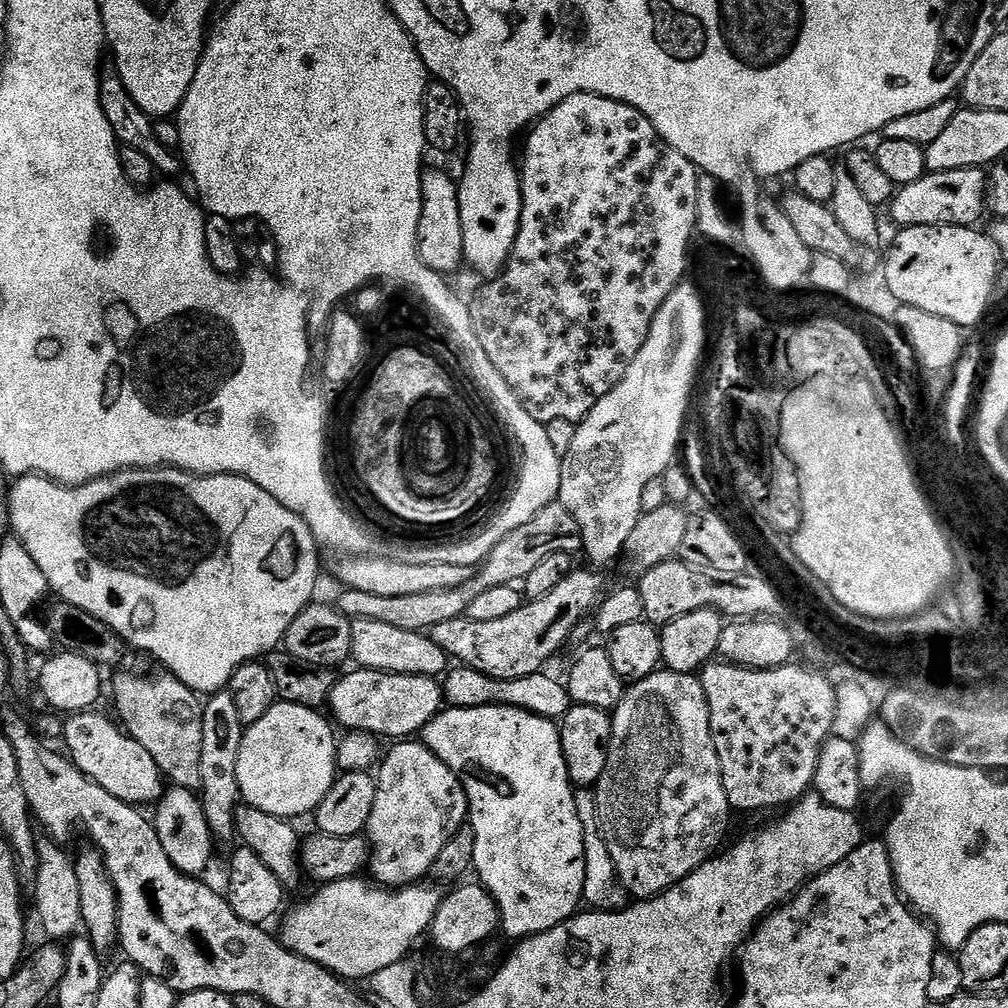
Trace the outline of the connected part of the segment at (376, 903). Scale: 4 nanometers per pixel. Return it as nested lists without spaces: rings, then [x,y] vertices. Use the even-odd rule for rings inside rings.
[[[351,876],[345,880],[335,880],[329,884],[321,884],[309,900],[301,902],[297,908],[289,907],[283,917],[284,925],[278,931],[281,944],[294,954],[306,958],[310,962],[318,962],[326,970],[330,970],[341,980],[349,982],[368,982],[371,977],[386,968],[406,960],[416,939],[424,936],[432,925],[432,919],[438,912],[439,904],[446,895],[445,889],[436,882],[417,882],[407,888],[385,888],[369,882],[367,879]]]

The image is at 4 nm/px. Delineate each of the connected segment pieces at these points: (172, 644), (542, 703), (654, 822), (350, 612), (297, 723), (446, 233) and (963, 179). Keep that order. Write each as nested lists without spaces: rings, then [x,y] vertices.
[[[126,468],[123,472],[111,472],[109,476],[103,476],[97,480],[91,480],[85,484],[77,484],[69,486],[66,484],[57,484],[55,480],[49,480],[47,476],[21,476],[11,485],[8,494],[8,509],[10,510],[10,518],[12,519],[11,531],[26,546],[26,550],[30,550],[34,562],[38,562],[42,574],[46,574],[48,579],[48,587],[53,593],[57,592],[59,599],[66,603],[72,604],[74,607],[80,607],[82,610],[89,612],[96,619],[100,619],[117,633],[126,645],[137,648],[140,652],[149,652],[154,659],[163,666],[169,673],[172,673],[186,687],[190,687],[197,694],[213,694],[221,690],[227,689],[232,683],[232,675],[236,673],[236,668],[247,664],[249,660],[260,660],[267,657],[269,652],[277,651],[283,645],[286,630],[290,630],[290,622],[294,622],[294,618],[298,618],[298,614],[302,614],[302,610],[313,603],[316,592],[316,579],[320,576],[320,556],[316,537],[312,535],[310,526],[304,524],[304,519],[298,514],[294,514],[294,510],[290,510],[286,506],[282,506],[282,502],[278,502],[278,498],[270,498],[270,494],[266,494],[266,490],[262,490],[262,486],[254,486],[254,482],[250,482],[244,476],[197,476],[194,472],[183,472],[180,468]]]
[[[456,666],[443,677],[442,687],[445,701],[453,708],[506,704],[510,708],[521,708],[535,716],[556,722],[566,715],[573,702],[568,693],[568,685],[563,679],[555,680],[552,676],[544,675],[543,671],[539,671],[526,678],[495,680],[473,668]]]
[[[657,670],[644,680],[637,680],[625,691],[620,700],[620,704],[611,713],[612,737],[608,747],[608,757],[606,758],[606,770],[602,770],[602,778],[594,786],[596,797],[596,815],[599,827],[606,846],[610,850],[610,858],[616,867],[616,875],[619,883],[625,884],[636,898],[651,898],[659,896],[670,886],[682,882],[698,866],[702,866],[717,851],[716,848],[724,840],[724,835],[728,832],[728,814],[730,807],[723,789],[722,774],[720,773],[718,750],[715,749],[714,738],[712,737],[712,727],[708,717],[708,703],[702,690],[699,679],[695,675],[687,672],[670,672],[667,670]]]
[[[555,502],[546,506],[540,513],[534,515],[534,520],[518,530],[507,534],[469,575],[468,581],[457,588],[434,590],[426,594],[402,594],[398,598],[382,598],[382,594],[366,594],[363,590],[349,588],[341,591],[338,607],[349,620],[373,620],[386,622],[386,626],[395,626],[398,630],[427,633],[442,622],[450,622],[450,618],[464,615],[466,606],[478,598],[485,590],[494,590],[494,586],[516,584],[522,582],[542,562],[542,558],[550,558],[550,554],[563,552],[579,553],[584,546],[584,539],[578,530],[578,522],[574,522],[574,514],[566,510],[563,504]]]
[[[280,700],[265,717],[243,731],[237,780],[247,807],[285,818],[315,813],[338,779],[338,736],[332,733],[333,725],[320,715],[315,708]]]
[[[425,167],[421,174],[422,210],[418,222],[417,250],[426,266],[441,274],[456,272],[465,263],[464,243],[462,242],[462,214],[460,213],[460,190],[455,179],[452,180],[440,168]]]
[[[963,168],[945,172],[928,172],[918,182],[903,185],[890,201],[892,220],[900,228],[914,226],[934,226],[935,224],[958,224],[961,226],[979,225],[980,215],[986,212],[988,178],[984,168]]]

